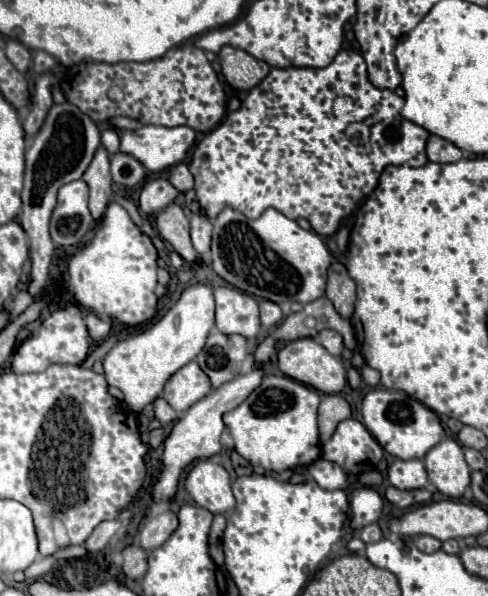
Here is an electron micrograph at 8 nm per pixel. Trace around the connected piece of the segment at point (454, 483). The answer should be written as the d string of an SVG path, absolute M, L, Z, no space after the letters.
M444 439L432 447L424 457L424 465L434 487L448 497L462 497L470 485L470 467L464 461L462 445L454 439Z

